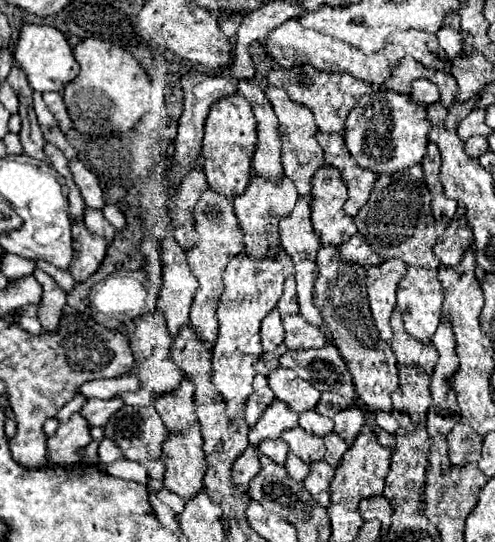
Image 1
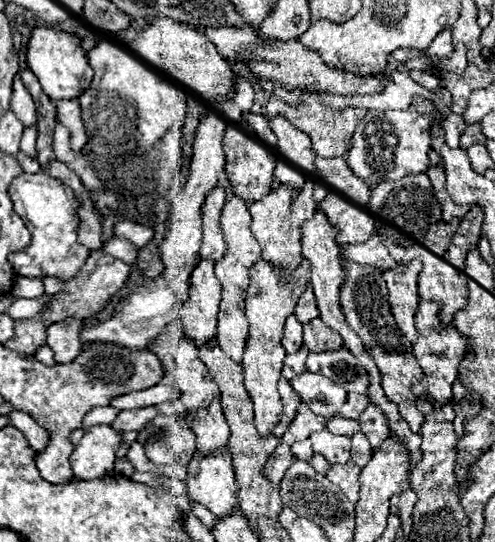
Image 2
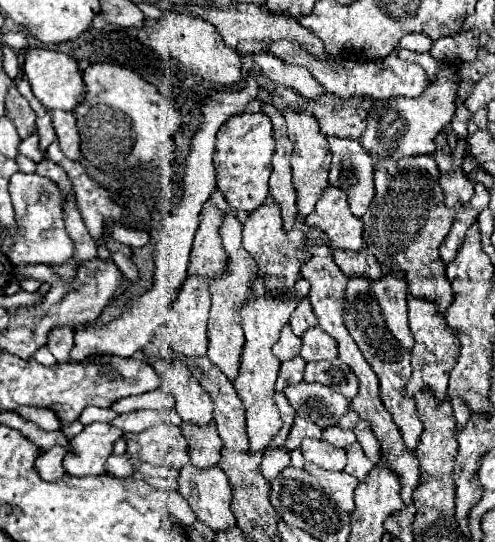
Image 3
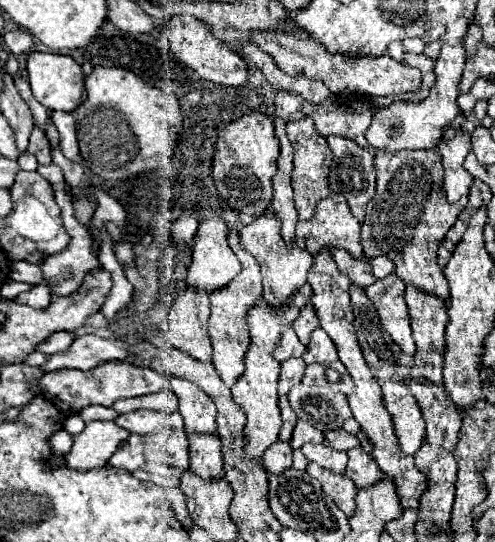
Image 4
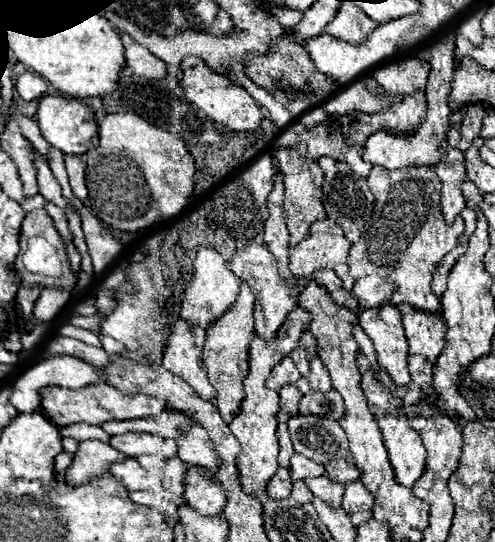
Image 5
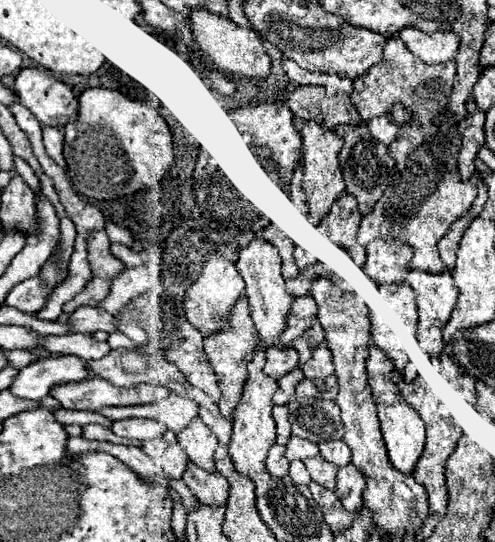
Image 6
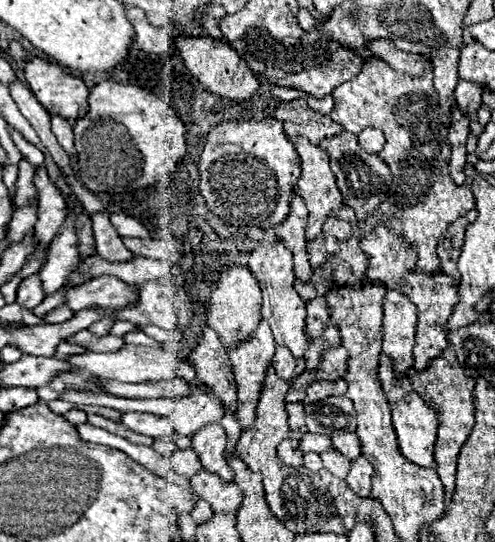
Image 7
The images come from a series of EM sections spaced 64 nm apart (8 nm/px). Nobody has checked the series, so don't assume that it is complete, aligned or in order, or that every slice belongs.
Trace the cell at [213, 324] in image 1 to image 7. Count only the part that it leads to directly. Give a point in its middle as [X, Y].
[249, 363]

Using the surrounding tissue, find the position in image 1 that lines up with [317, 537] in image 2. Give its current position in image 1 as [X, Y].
[285, 537]

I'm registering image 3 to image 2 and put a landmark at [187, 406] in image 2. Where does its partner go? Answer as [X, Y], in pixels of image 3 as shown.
[178, 412]

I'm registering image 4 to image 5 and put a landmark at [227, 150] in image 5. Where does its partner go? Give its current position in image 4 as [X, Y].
[217, 107]

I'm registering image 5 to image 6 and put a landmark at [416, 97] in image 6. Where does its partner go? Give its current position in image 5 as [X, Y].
[394, 132]

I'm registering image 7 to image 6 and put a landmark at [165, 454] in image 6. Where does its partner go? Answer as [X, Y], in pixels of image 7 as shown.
[174, 453]

